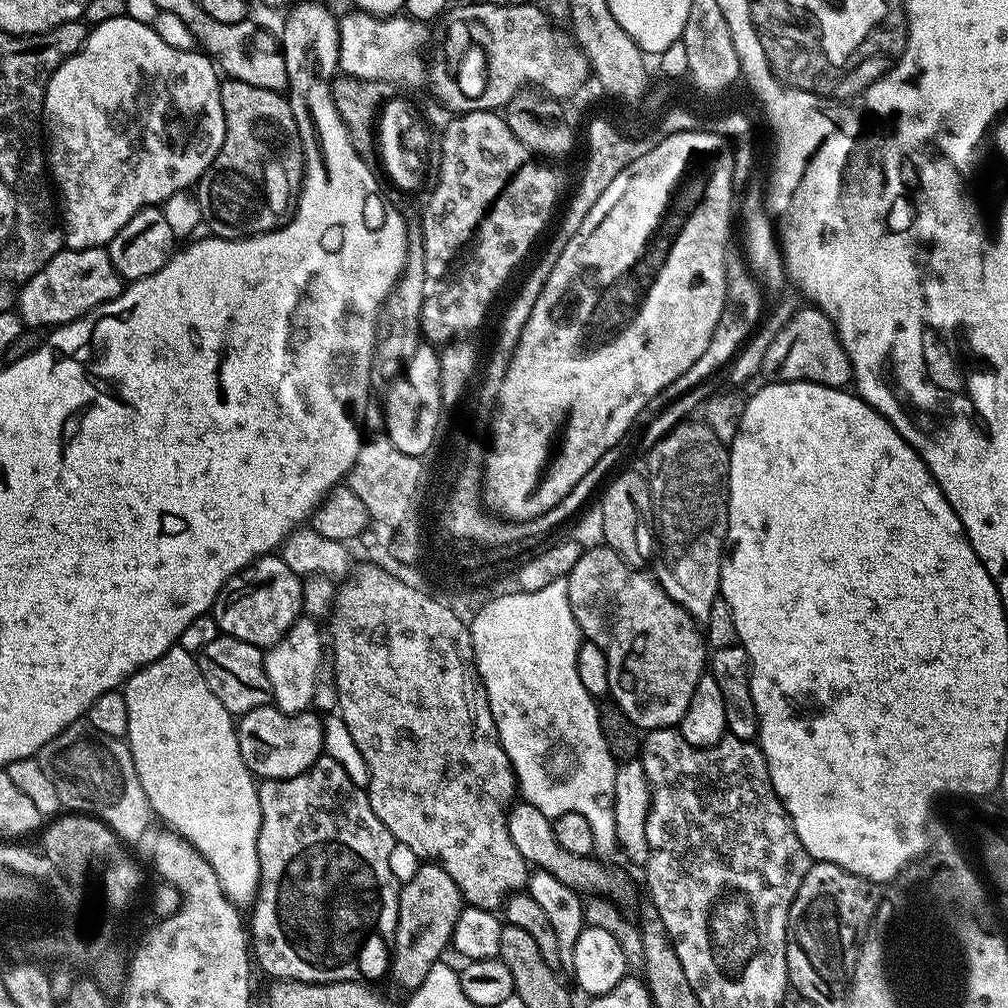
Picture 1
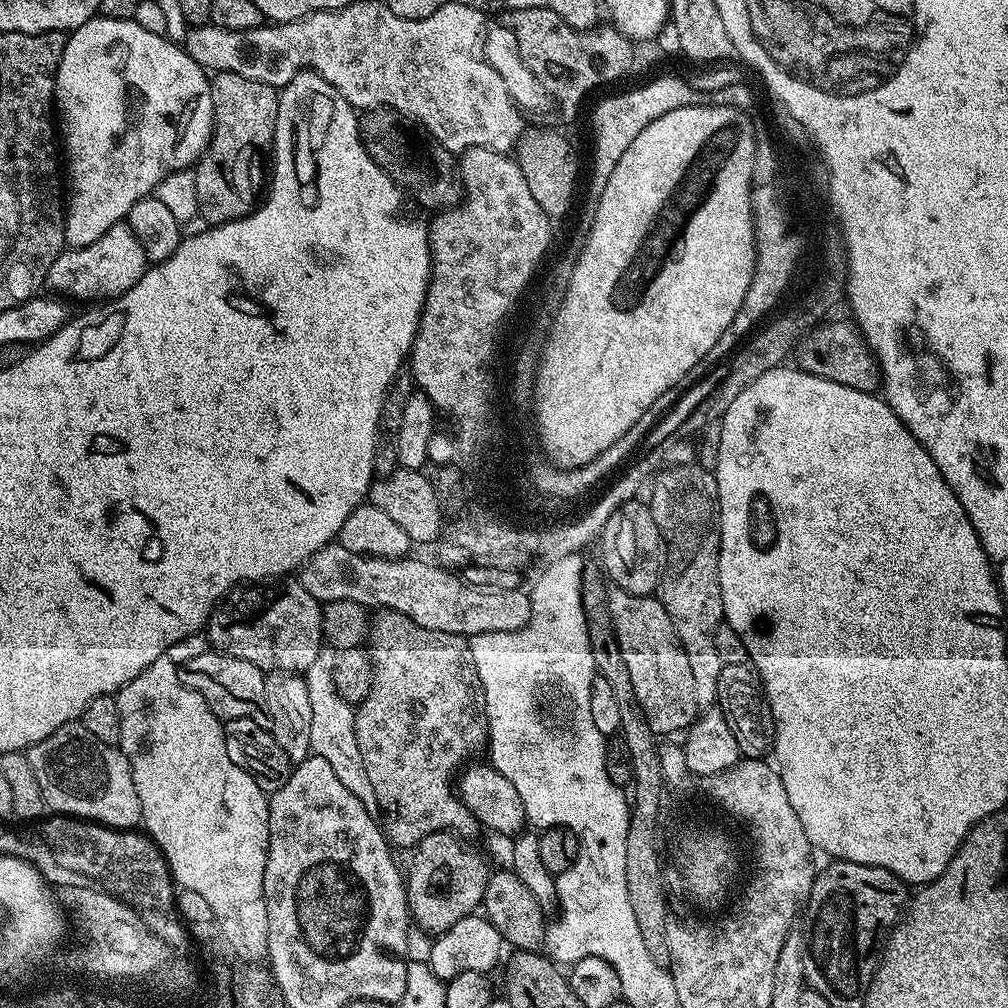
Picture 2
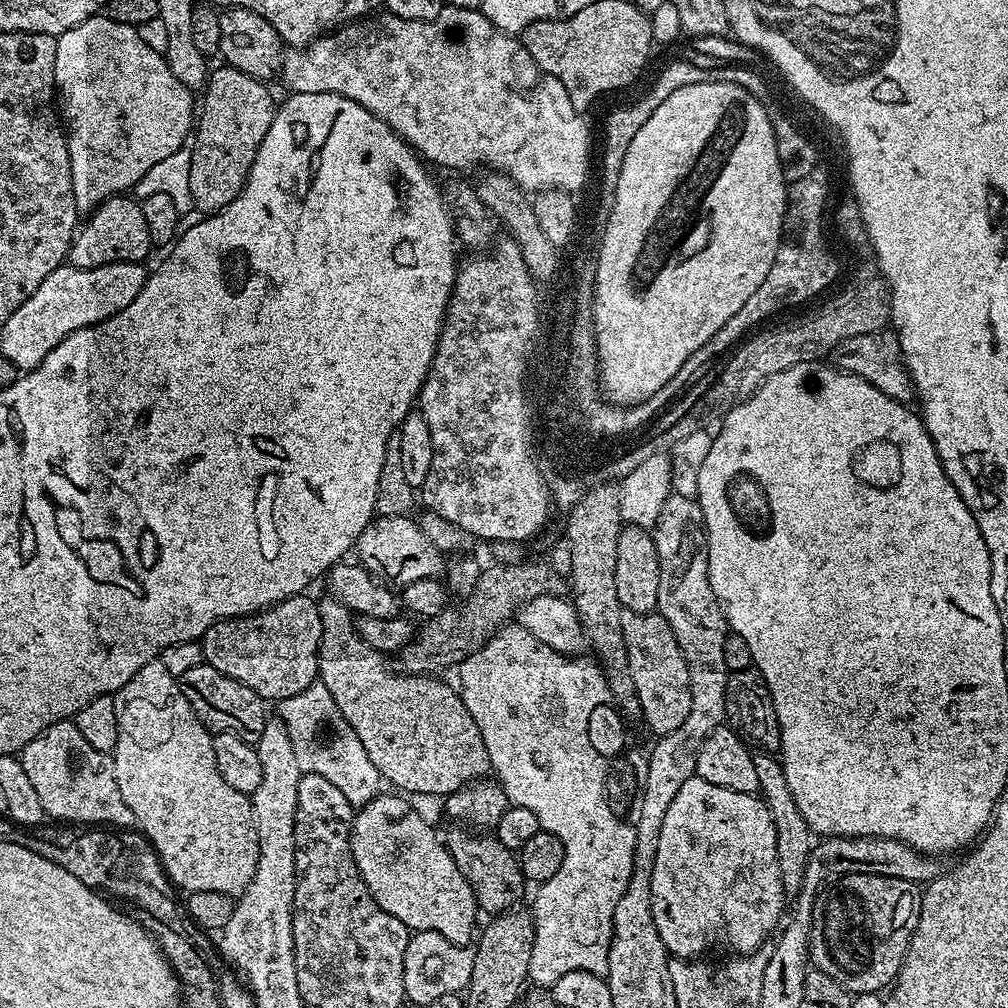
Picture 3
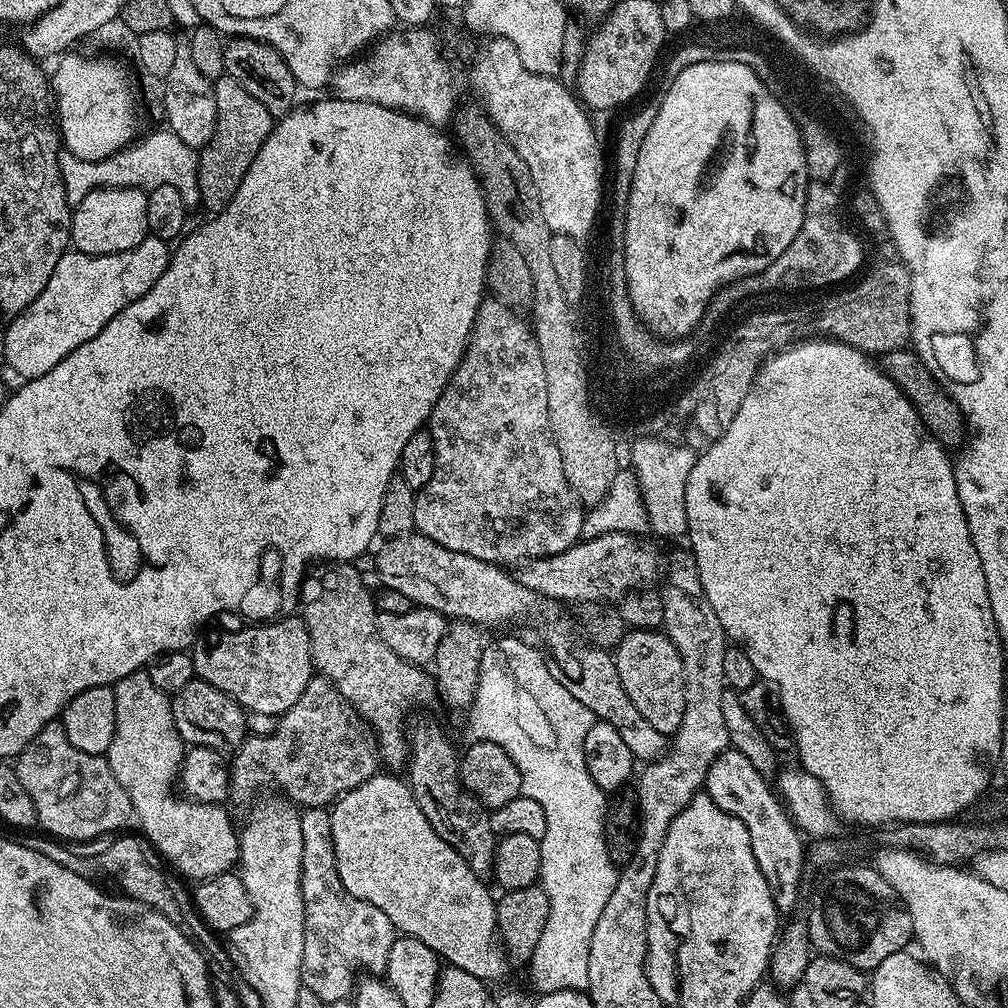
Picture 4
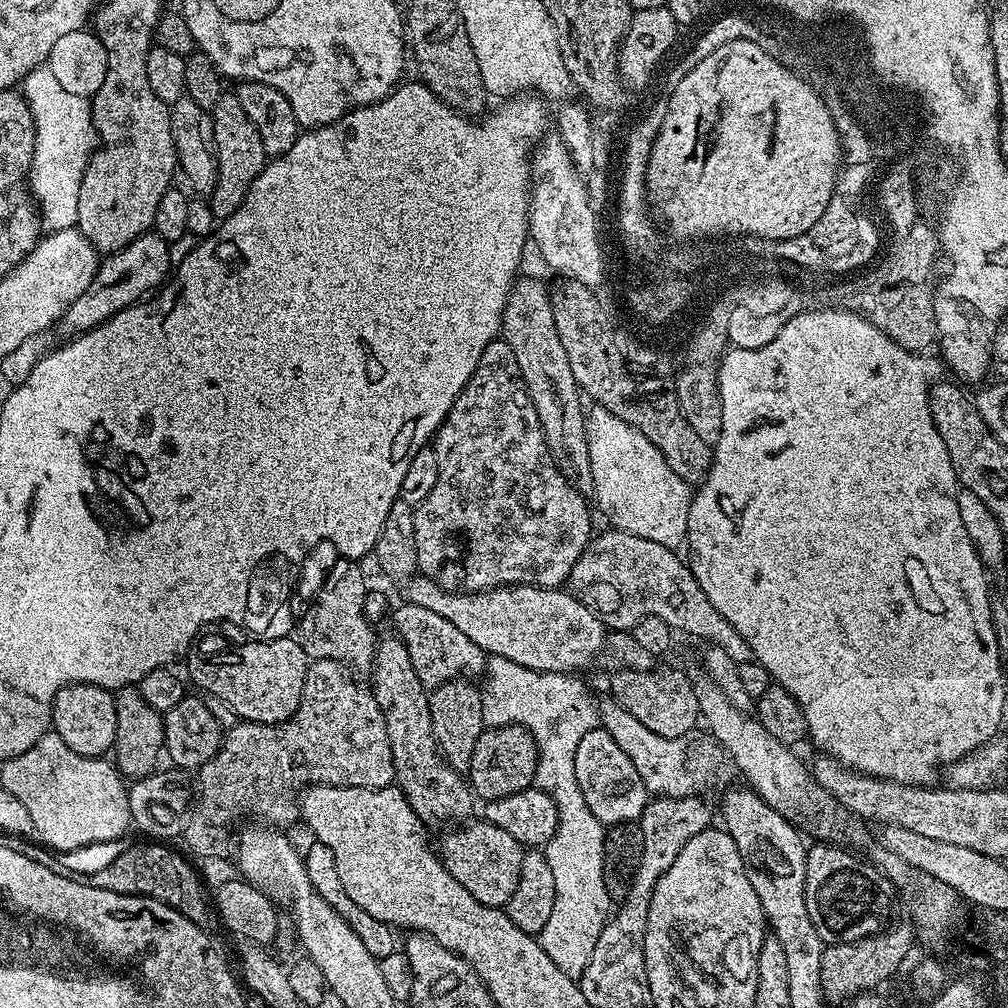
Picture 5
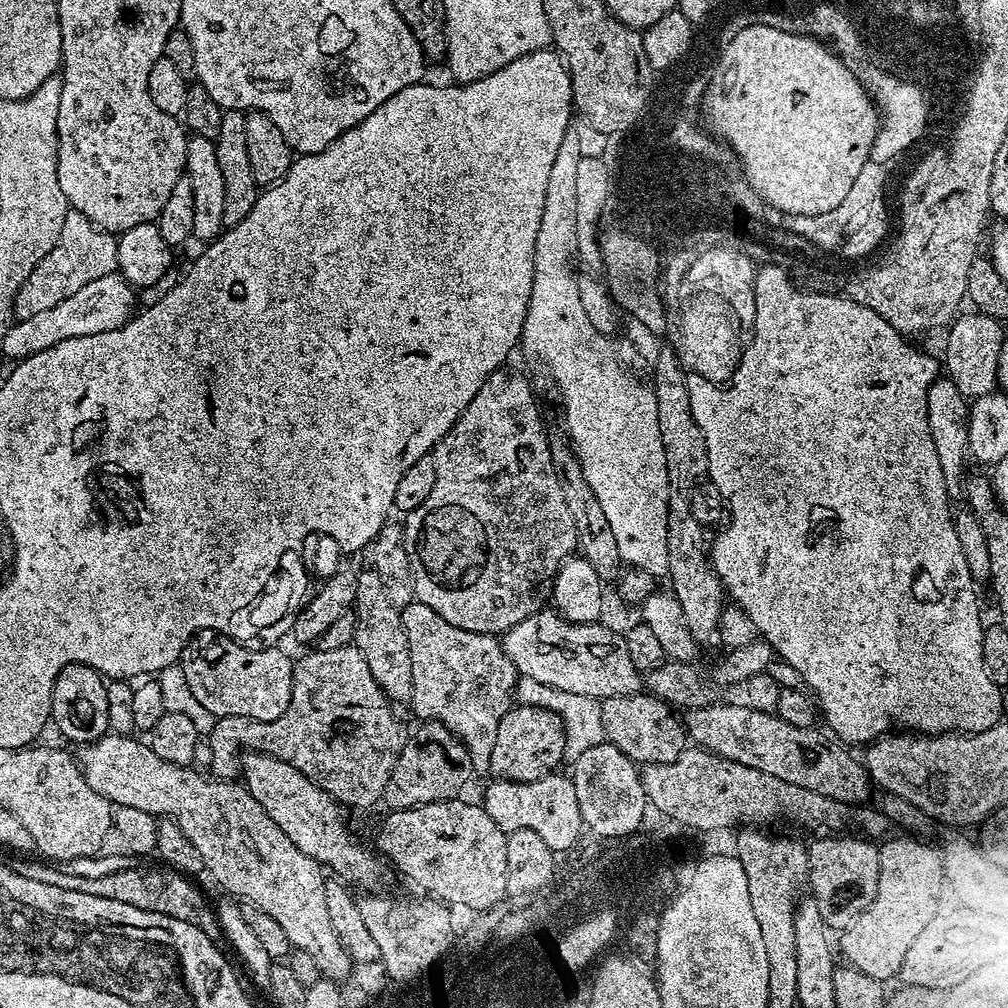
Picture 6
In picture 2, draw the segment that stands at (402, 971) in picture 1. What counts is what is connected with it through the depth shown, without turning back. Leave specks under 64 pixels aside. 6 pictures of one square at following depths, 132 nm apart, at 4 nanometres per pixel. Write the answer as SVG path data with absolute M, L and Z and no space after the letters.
M452 830L426 834L415 845L408 868L406 864L408 911L415 927L417 924L424 932L439 934L450 930L454 922L462 922L483 905L490 875L488 860L459 839L463 840Z

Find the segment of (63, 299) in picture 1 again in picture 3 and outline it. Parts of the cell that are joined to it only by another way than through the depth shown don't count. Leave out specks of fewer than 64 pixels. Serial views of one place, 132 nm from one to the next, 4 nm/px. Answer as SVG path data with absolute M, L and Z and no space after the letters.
M131 195L111 196L101 202L85 220L88 221L79 225L68 248L67 263L75 268L97 268L114 262L138 264L147 261L148 251L154 248L152 235L146 226L146 214L142 214L140 204Z

